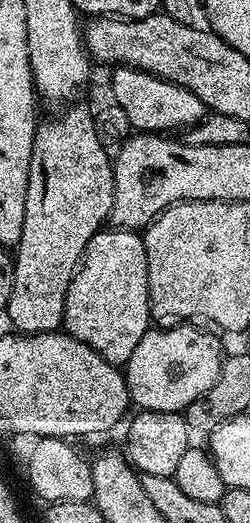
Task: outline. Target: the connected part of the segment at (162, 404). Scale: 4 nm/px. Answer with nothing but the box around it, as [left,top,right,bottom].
[123,323,223,413]

